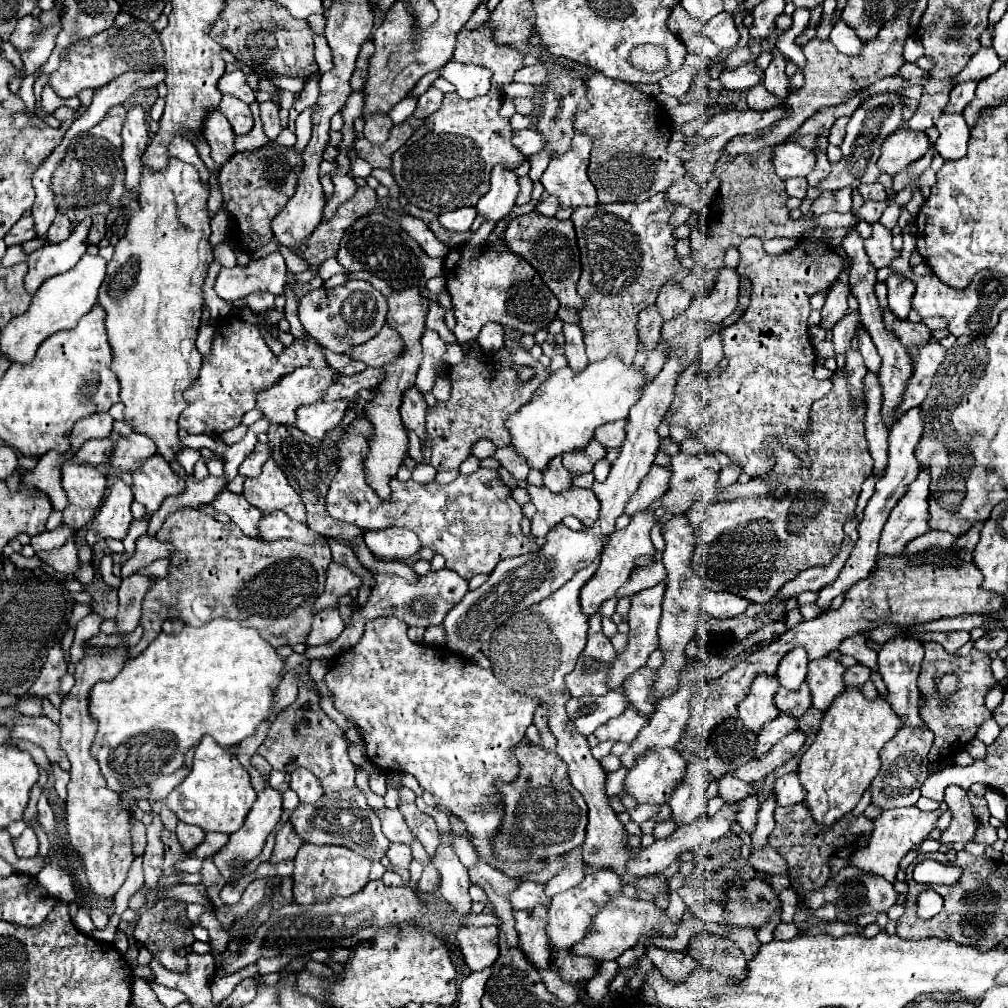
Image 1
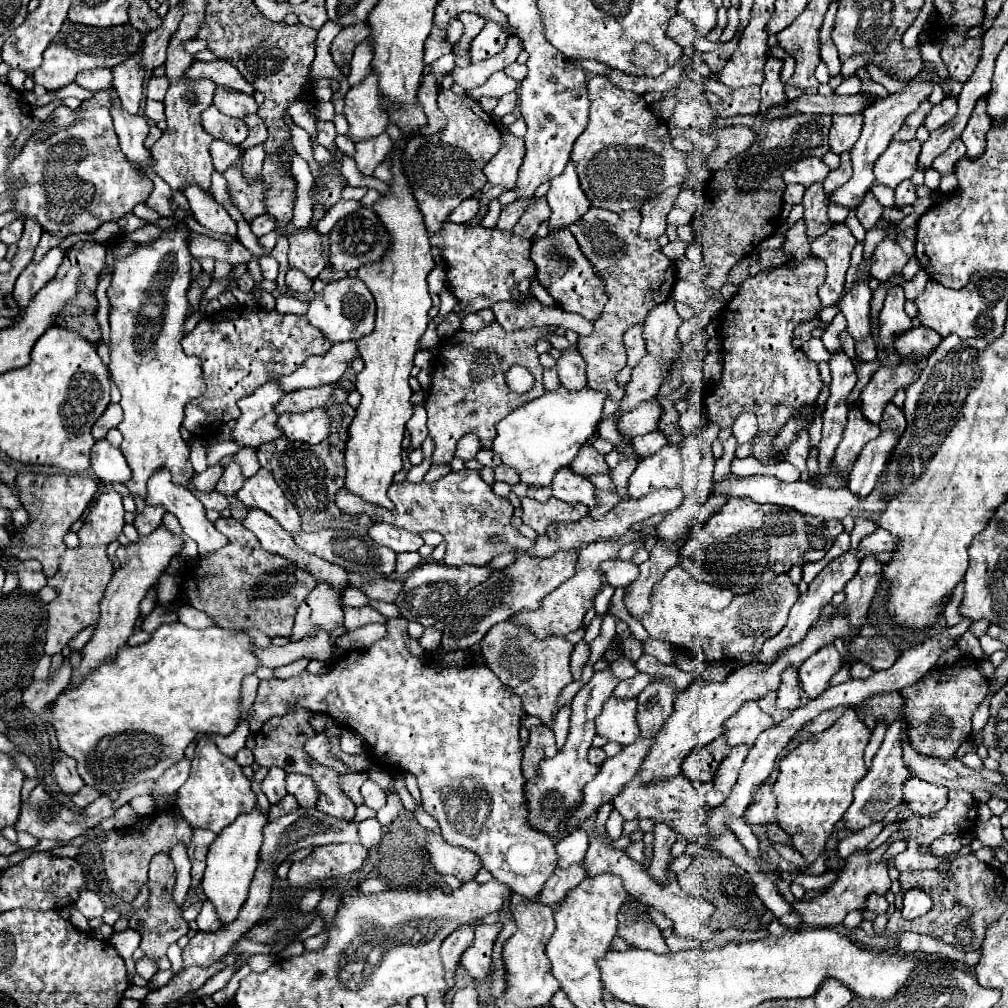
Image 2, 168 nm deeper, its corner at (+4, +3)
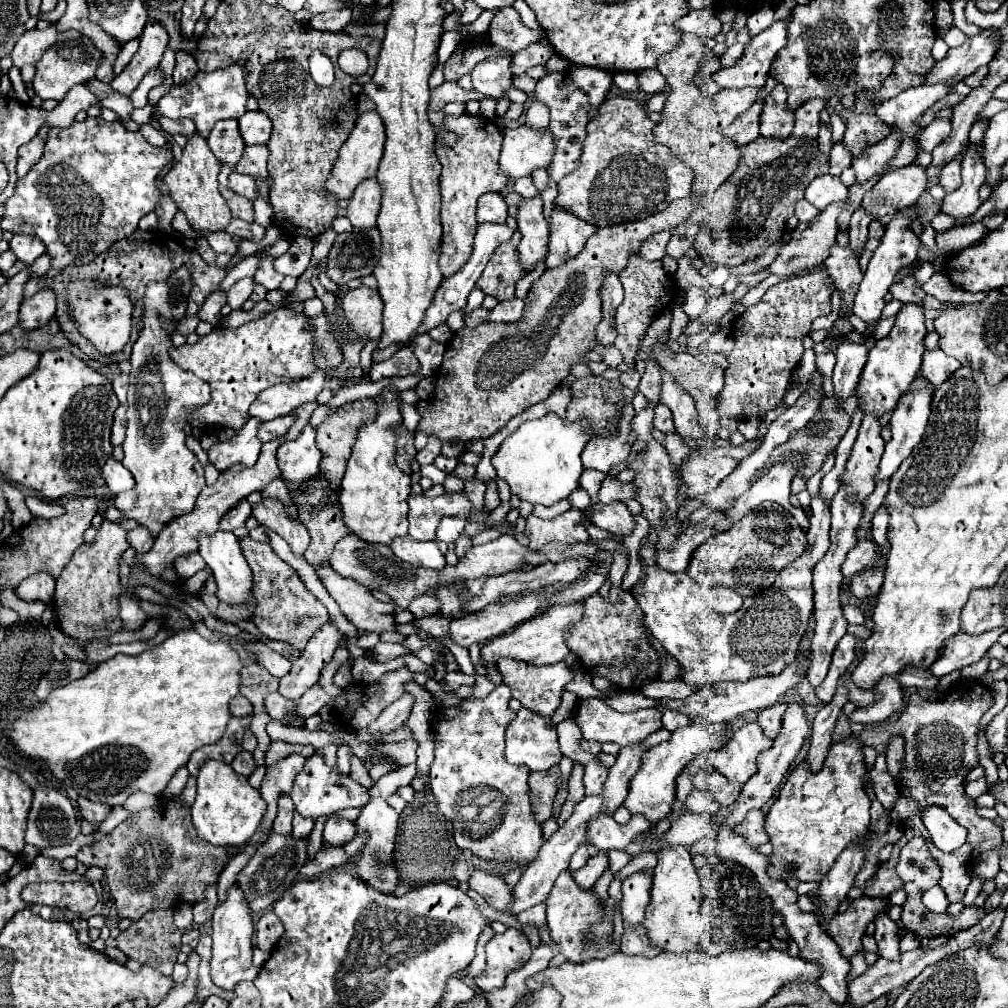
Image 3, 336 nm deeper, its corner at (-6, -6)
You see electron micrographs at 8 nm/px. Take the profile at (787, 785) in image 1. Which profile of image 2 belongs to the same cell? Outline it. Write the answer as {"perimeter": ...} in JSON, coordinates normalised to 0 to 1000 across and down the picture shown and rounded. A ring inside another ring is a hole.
{"perimeter":[[[758,776],[750,788],[742,804],[738,806],[738,812],[742,817],[762,817],[770,813],[770,792],[766,788],[766,778]]]}

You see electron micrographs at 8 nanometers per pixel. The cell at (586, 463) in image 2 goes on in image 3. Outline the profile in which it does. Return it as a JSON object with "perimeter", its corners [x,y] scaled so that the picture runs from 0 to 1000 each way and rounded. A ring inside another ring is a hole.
{"perimeter":[[[601,471],[593,493],[595,493],[597,499],[629,495],[629,493],[631,493],[631,481],[627,481],[627,479],[615,479],[615,477],[609,475],[607,471]]]}

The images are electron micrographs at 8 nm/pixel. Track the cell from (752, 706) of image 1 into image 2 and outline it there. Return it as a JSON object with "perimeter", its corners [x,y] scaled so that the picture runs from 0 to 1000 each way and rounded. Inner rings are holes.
{"perimeter":[[[750,694],[740,696],[726,712],[722,712],[722,716],[718,720],[720,734],[724,740],[732,740],[732,738],[746,740],[748,734],[752,732],[752,728],[766,718],[768,718],[766,712],[762,712],[762,708],[758,708],[754,704]]]}

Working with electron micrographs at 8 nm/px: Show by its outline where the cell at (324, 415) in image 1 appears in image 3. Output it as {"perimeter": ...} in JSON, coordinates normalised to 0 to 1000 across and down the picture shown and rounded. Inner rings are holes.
{"perimeter":[[[304,422],[294,438],[286,438],[276,443],[274,455],[280,467],[282,479],[302,479],[304,475],[315,471],[315,461],[319,449],[313,443],[313,428]]]}

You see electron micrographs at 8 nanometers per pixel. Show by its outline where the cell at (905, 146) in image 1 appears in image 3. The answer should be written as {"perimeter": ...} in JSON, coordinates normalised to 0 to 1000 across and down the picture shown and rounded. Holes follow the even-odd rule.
{"perimeter":[[[909,164],[879,172],[865,186],[865,189],[859,191],[855,205],[859,207],[859,211],[867,215],[887,213],[891,207],[907,203],[919,188],[919,184],[919,170]]]}

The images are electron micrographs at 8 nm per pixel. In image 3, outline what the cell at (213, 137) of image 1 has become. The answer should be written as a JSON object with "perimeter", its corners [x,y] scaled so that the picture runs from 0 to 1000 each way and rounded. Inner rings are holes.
{"perimeter":[[[230,172],[226,180],[228,180],[228,182],[226,182],[228,189],[232,189],[234,193],[240,193],[240,195],[244,195],[244,197],[248,197],[248,199],[254,199],[254,197],[256,197],[258,189],[256,189],[256,186],[254,186],[254,180],[252,180],[248,174]]]}

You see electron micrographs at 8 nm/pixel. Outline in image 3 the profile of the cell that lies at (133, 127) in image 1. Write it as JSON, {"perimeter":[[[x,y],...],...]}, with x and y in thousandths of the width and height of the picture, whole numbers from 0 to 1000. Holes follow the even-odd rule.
{"perimeter":[[[149,19],[139,35],[139,49],[137,53],[133,55],[133,59],[125,64],[125,68],[115,74],[109,82],[109,86],[113,86],[113,90],[121,92],[121,94],[129,94],[137,82],[141,80],[141,76],[157,66],[159,59],[161,59],[161,53],[167,45],[167,31],[163,29],[163,25],[159,21],[153,21]]]}

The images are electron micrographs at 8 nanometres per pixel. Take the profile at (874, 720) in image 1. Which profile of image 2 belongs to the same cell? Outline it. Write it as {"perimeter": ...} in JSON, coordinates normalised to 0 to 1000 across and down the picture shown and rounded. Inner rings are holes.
{"perimeter":[[[841,702],[821,724],[802,732],[774,754],[774,770],[768,778],[772,794],[770,815],[786,829],[790,843],[804,855],[817,843],[827,817],[845,798],[847,780],[859,768],[857,742],[861,734],[863,722],[851,712],[847,702]]]}

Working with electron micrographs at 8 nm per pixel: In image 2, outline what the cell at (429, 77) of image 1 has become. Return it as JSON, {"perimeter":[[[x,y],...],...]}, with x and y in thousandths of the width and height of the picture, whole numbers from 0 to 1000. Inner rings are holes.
{"perimeter":[[[448,20],[444,26],[444,42],[450,46],[458,34],[460,34],[460,24],[456,20]]]}

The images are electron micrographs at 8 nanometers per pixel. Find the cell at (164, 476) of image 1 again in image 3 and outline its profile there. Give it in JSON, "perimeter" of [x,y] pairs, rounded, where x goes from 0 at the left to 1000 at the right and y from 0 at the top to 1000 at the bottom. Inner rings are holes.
{"perimeter":[[[214,527],[208,533],[202,531],[202,533],[198,533],[198,545],[196,547],[202,553],[204,561],[212,568],[212,576],[216,582],[214,592],[226,600],[242,600],[250,608],[254,602],[252,590],[250,590],[250,566],[248,566],[242,551],[240,551],[240,545],[238,545],[234,531],[226,529],[226,527]]]}

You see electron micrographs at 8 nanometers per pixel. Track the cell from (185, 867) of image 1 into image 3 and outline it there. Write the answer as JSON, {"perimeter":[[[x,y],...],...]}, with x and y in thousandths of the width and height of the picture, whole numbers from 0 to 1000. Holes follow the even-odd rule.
{"perimeter":[[[230,878],[226,882],[224,896],[216,898],[210,910],[210,973],[218,981],[232,981],[236,973],[250,973],[256,967],[256,959],[250,957],[250,904],[246,902],[240,884]]]}

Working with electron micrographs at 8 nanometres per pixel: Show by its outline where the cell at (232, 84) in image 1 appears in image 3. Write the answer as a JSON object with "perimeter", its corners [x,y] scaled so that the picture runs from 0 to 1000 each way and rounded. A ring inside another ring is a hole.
{"perimeter":[[[260,110],[242,112],[238,118],[238,132],[244,144],[264,144],[270,132],[270,120]]]}

